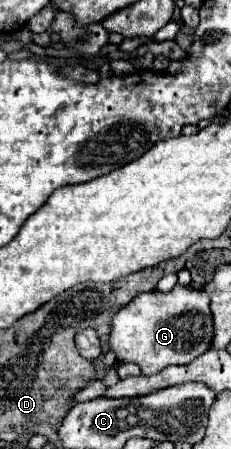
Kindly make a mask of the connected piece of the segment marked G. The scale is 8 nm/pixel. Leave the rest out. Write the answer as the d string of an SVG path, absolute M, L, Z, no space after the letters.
M175 284L169 292L145 292L135 296L131 304L113 316L113 330L109 348L117 354L119 362L135 362L145 376L157 374L163 368L177 364L191 364L205 354L213 342L213 314L211 300L205 290Z

